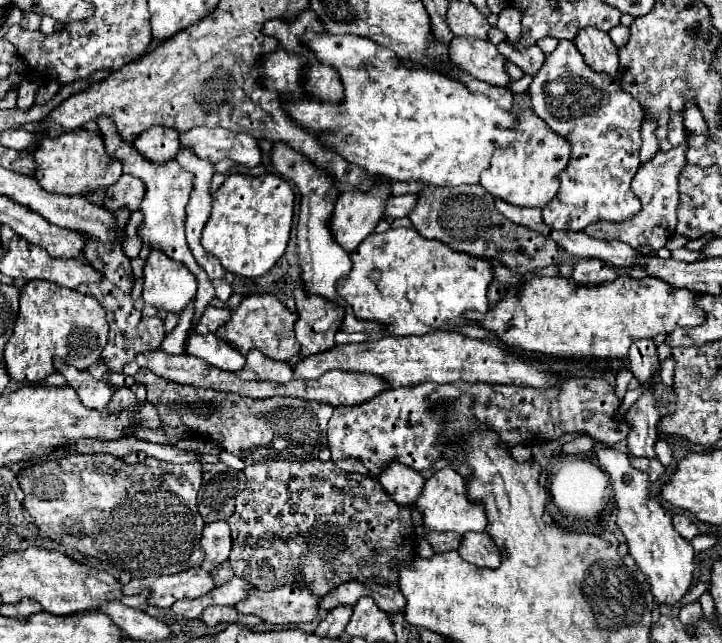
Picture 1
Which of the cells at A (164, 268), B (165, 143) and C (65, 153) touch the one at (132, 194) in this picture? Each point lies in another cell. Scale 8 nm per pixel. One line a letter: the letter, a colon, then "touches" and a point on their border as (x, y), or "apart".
A: apart
B: apart
C: touches (114, 181)

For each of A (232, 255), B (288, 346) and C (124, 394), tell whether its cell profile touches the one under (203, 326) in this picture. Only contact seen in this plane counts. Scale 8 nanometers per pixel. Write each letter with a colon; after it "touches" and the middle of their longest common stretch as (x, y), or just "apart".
A: apart
B: touches (225, 322)
C: apart

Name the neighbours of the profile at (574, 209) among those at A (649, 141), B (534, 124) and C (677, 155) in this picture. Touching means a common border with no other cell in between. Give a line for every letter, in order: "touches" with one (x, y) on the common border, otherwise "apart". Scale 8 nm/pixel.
A: touches (641, 142)
B: touches (570, 152)
C: touches (628, 217)

